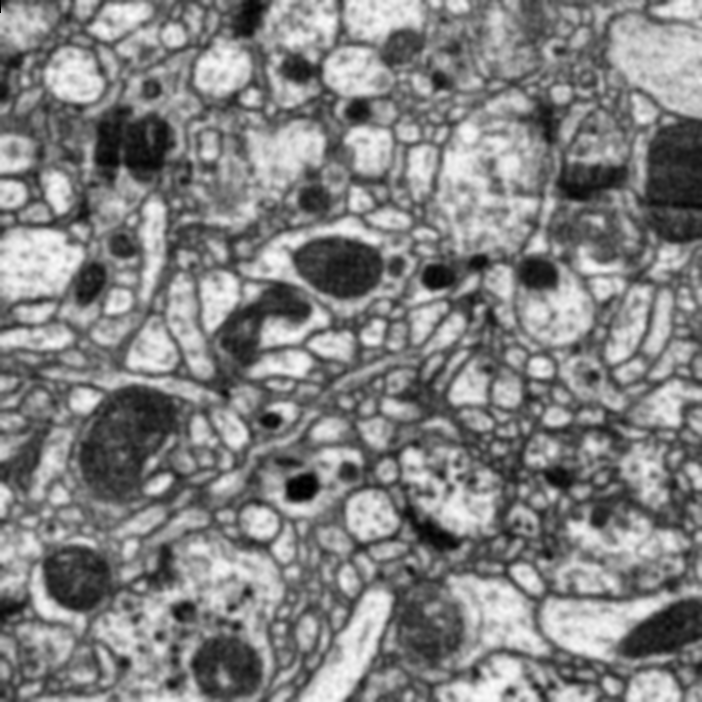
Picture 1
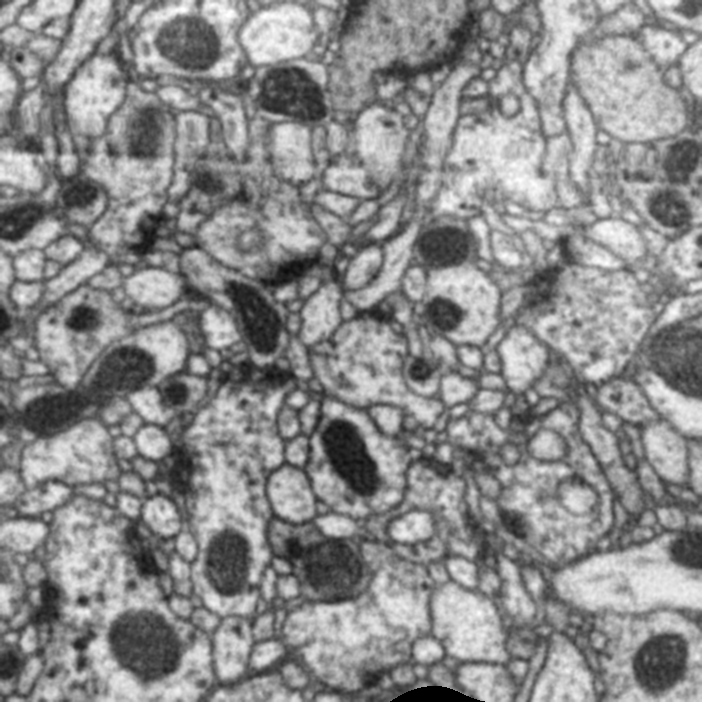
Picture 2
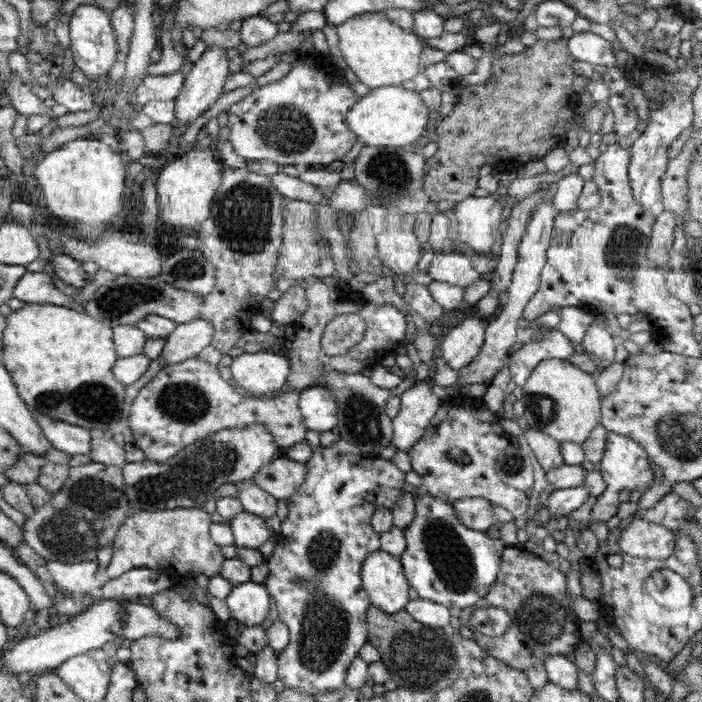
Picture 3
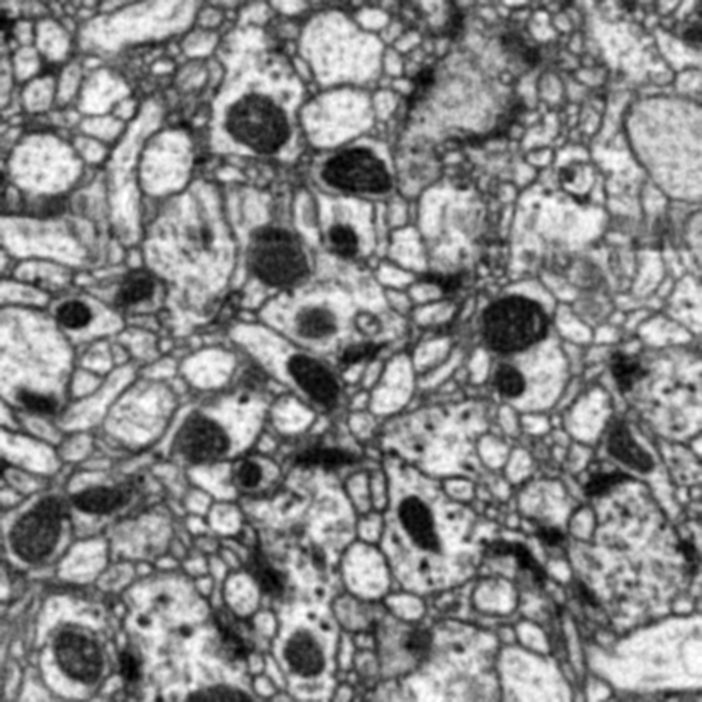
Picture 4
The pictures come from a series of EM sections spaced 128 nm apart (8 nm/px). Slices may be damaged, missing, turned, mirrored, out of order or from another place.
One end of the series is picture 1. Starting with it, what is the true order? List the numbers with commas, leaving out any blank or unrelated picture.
1, 4, 2, 3

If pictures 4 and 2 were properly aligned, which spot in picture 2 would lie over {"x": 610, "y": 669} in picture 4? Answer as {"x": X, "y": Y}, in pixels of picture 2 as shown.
{"x": 531, "y": 597}

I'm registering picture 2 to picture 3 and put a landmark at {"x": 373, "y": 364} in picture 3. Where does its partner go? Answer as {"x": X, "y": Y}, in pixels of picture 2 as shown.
{"x": 279, "y": 278}

